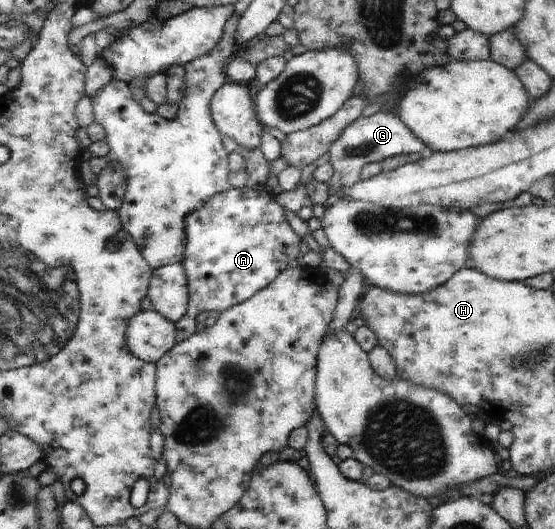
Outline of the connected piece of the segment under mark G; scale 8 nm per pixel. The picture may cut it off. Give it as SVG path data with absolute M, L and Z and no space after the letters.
M379 111L374 115L368 115L366 118L360 115L328 147L328 160L332 165L333 172L332 177L328 179L326 184L330 199L340 198L342 187L348 187L354 181L358 181L360 169L364 166L364 163L381 163L384 159L390 157L413 152L421 153L425 148L428 147L424 143L420 143L420 139L416 139L416 135L412 135L412 131L409 131L408 127L405 127L398 117L392 115L392 113Z

